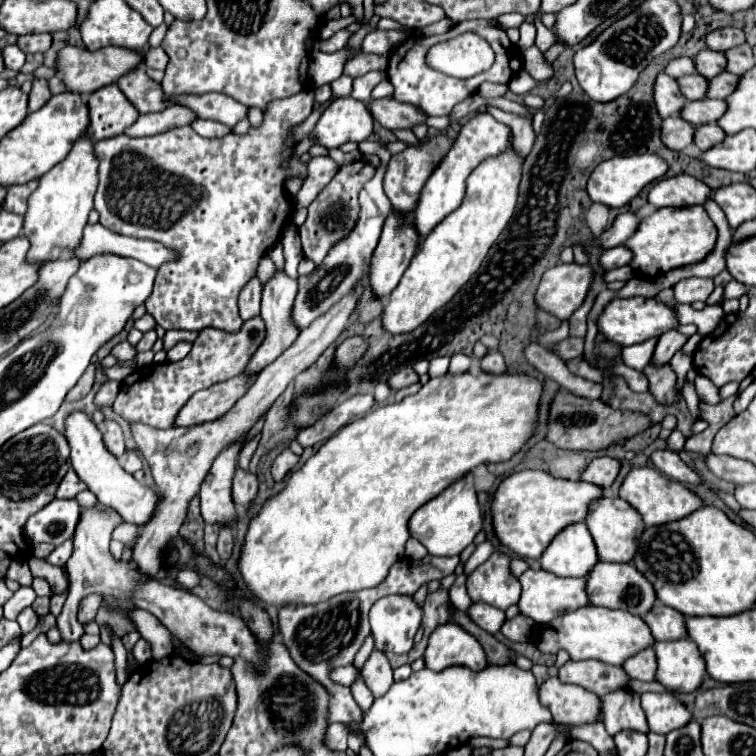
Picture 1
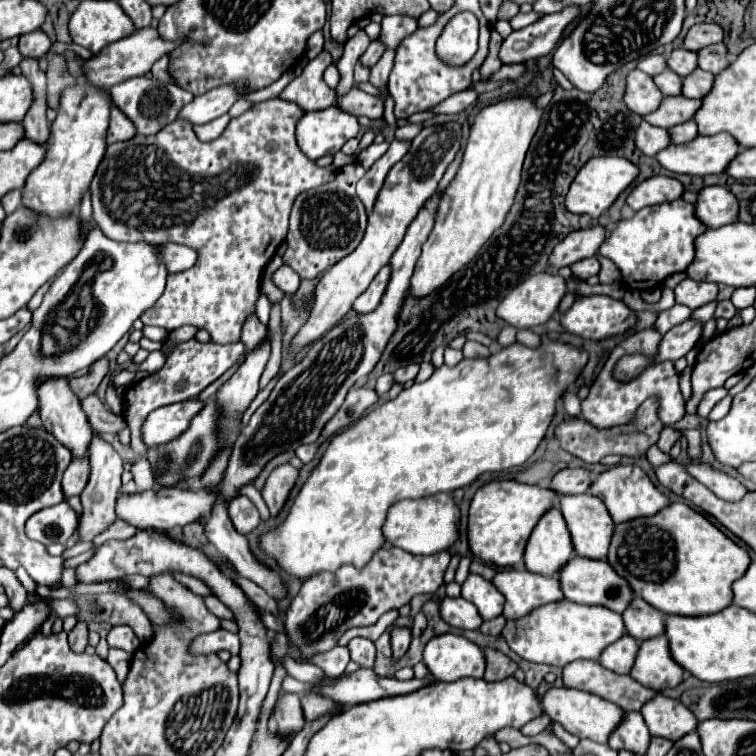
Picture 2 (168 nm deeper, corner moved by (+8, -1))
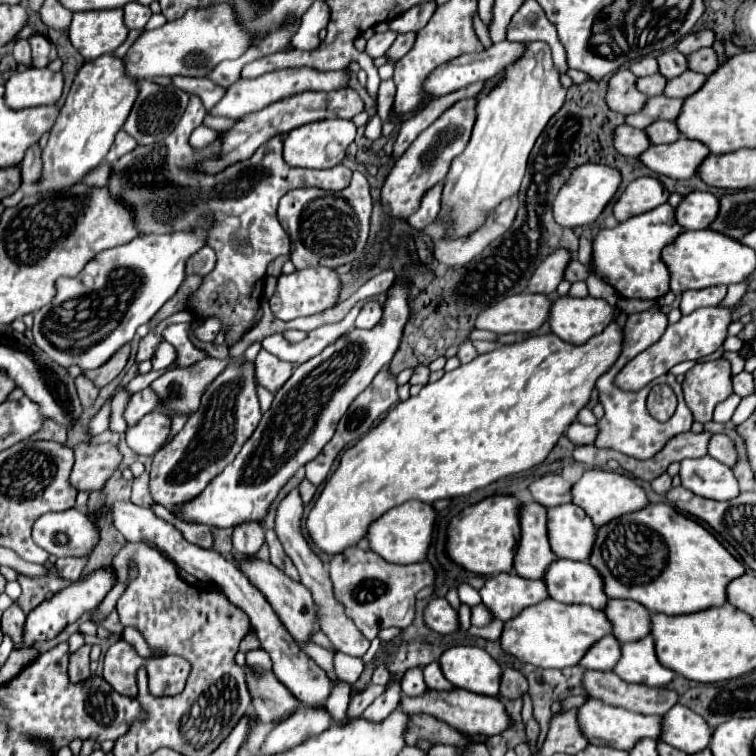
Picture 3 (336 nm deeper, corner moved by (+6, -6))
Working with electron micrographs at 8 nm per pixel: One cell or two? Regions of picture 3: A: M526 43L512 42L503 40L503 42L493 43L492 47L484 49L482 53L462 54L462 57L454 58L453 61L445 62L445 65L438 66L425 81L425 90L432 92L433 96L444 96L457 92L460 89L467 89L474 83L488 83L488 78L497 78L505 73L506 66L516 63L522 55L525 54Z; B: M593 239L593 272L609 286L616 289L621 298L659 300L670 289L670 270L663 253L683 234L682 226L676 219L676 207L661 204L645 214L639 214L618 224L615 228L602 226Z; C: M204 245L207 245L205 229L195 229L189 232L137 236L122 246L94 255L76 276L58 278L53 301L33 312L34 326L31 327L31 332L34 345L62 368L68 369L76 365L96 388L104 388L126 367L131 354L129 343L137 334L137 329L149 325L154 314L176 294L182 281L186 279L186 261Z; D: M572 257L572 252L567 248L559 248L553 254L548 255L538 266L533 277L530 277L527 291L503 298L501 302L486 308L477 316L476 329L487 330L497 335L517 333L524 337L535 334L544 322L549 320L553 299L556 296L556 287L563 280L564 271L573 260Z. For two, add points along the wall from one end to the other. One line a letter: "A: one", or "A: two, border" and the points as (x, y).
A: one
B: one
C: two, border (128, 345), (125, 344), (97, 368), (85, 369), (81, 372)
D: two, border (526, 291), (540, 293), (553, 296)

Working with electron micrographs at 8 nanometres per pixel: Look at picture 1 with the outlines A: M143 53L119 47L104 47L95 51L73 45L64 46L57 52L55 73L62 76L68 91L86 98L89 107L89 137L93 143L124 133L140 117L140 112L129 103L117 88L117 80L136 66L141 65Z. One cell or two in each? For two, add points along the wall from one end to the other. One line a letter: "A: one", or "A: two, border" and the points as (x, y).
A: two, border (116, 83), (109, 83), (95, 89), (86, 98)

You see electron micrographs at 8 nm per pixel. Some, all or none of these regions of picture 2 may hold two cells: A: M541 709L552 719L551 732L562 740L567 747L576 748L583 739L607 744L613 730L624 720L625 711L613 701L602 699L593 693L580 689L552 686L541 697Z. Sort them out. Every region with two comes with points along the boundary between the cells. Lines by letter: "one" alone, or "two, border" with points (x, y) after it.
A: two, border (553, 722), (559, 722), (581, 739)

